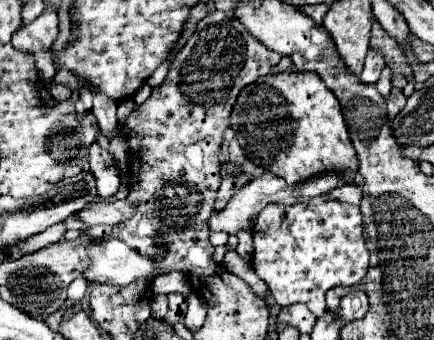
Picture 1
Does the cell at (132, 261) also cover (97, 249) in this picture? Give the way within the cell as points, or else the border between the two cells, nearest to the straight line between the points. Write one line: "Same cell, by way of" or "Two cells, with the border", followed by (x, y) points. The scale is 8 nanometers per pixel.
Same cell, by way of (112, 262)

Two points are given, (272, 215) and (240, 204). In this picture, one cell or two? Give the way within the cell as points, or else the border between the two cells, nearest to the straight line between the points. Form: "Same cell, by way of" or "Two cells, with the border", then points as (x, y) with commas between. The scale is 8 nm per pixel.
Two cells, with the border (250, 231), (254, 227), (257, 215), (268, 204), (277, 203), (277, 205), (291, 206), (292, 204), (309, 202), (312, 198), (327, 194)

